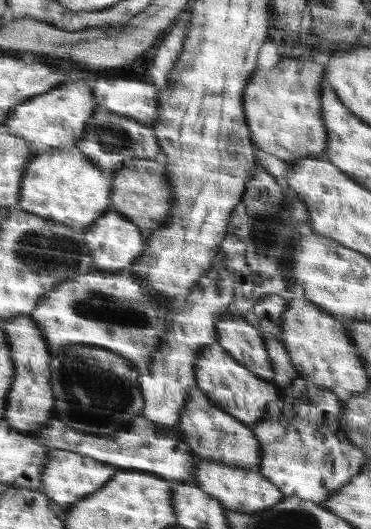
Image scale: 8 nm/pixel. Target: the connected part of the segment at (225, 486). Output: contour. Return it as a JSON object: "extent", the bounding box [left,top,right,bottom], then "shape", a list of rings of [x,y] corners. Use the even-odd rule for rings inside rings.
{"extent":[193,458,285,513],"shape":[[[197,458],[196,476],[193,484],[207,491],[213,498],[225,506],[242,513],[259,513],[271,509],[283,501],[285,494],[270,479],[265,478],[258,470],[249,468],[225,466],[217,462],[199,460]]]}

